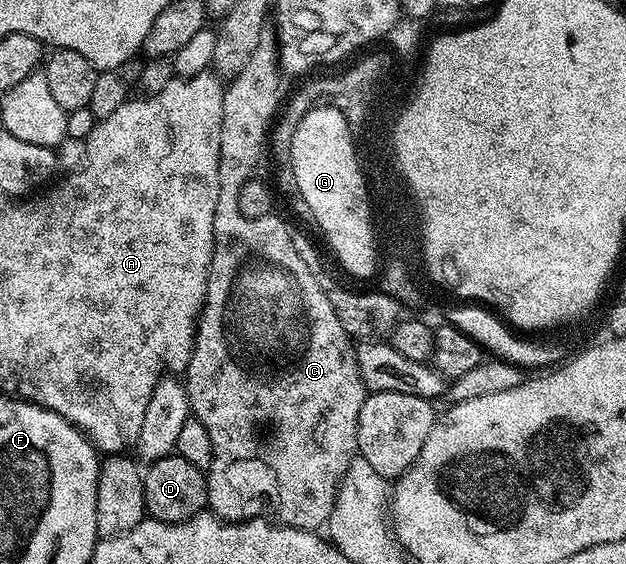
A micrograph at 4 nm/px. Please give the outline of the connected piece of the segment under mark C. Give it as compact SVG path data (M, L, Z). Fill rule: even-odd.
M265 33L258 41L258 47L254 49L250 62L243 67L242 73L238 73L235 79L227 84L224 92L222 145L218 161L218 185L220 188L218 189L218 205L214 209L216 244L208 274L208 292L204 298L204 307L200 311L200 318L196 321L196 340L188 362L186 386L191 414L198 421L202 421L202 425L206 425L206 433L210 433L212 464L206 468L206 478L208 481L208 507L211 514L217 515L221 521L242 523L250 519L261 518L265 514L264 510L275 499L280 499L281 505L284 506L283 526L320 529L327 524L330 513L336 507L336 494L340 488L340 480L343 479L344 471L357 454L358 413L364 404L366 388L364 378L360 375L356 364L353 340L342 329L342 321L338 321L338 313L334 313L334 305L330 305L330 297L326 297L322 285L318 285L314 273L310 273L306 261L302 261L301 248L296 247L295 241L292 240L291 229L279 219L279 214L273 213L266 217L247 219L242 217L242 213L238 209L238 201L236 200L238 189L242 189L242 185L246 185L246 181L257 174L256 166L260 163L260 154L263 151L265 154L270 128L282 107L280 79L282 80L282 68L278 58L278 43L271 34Z

